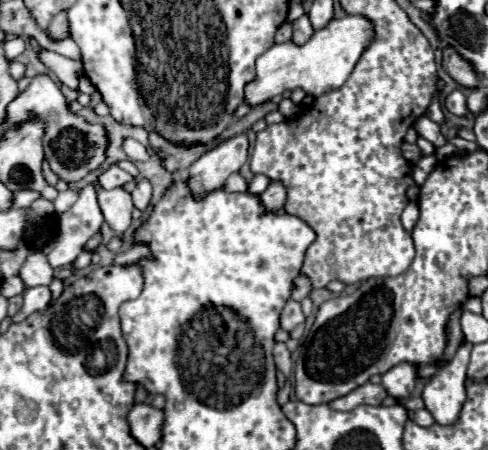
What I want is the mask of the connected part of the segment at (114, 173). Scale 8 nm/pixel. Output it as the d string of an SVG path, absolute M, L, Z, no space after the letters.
M114 164L114 166L110 166L106 172L102 172L102 174L100 174L100 178L98 178L100 186L102 186L102 188L106 188L106 190L116 188L116 186L124 186L124 184L126 184L126 182L130 182L130 180L132 180L132 176L130 176L126 170L118 168L116 164Z

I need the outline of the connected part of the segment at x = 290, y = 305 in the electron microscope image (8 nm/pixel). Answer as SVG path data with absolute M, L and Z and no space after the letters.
M288 300L282 314L280 314L280 328L290 332L294 330L298 324L304 322L304 314L302 314L302 308L296 300Z

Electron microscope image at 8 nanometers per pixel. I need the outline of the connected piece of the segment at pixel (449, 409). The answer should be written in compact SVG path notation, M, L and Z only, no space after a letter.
M464 342L464 346L456 350L450 364L440 368L424 386L422 400L438 424L446 426L456 422L466 402L466 370L470 350L472 344Z

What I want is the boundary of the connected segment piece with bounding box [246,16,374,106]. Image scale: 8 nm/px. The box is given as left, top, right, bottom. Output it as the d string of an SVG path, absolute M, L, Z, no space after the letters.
M344 16L340 20L332 20L328 22L326 28L314 32L314 36L304 44L304 46L296 46L294 42L286 42L286 44L274 44L270 50L266 50L258 60L256 60L256 80L252 80L246 86L246 102L250 102L252 106L258 106L274 96L280 96L286 90L304 90L310 96L322 96L324 92L342 88L342 84L348 80L348 76L352 74L352 68L358 64L364 48L368 48L368 44L372 44L374 40L374 24L372 20L368 20L366 16Z

